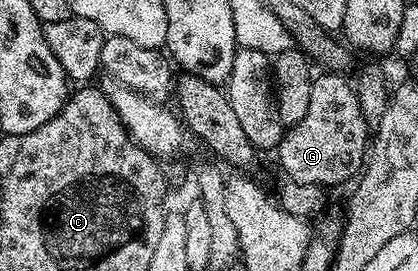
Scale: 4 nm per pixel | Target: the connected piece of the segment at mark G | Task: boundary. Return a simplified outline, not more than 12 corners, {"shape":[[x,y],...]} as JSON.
{"shape":[[329,70],[275,155],[288,179],[330,186],[366,163],[354,85]]}

